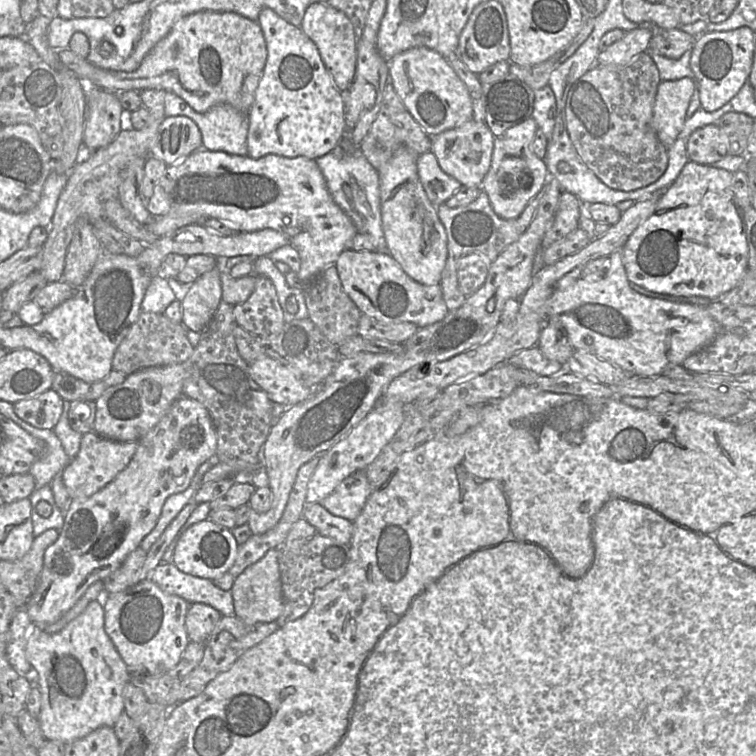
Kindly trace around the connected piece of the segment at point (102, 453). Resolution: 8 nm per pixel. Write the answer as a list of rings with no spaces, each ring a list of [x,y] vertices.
[[[94,431],[82,435],[80,449],[60,471],[60,477],[72,500],[87,499],[110,483],[130,462],[137,442],[119,442],[101,437]]]

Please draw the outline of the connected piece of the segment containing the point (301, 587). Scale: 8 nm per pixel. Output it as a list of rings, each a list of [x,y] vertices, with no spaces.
[[[305,519],[296,521],[287,534],[286,539],[275,547],[278,554],[278,565],[281,580],[283,610],[276,620],[279,627],[302,617],[312,606],[316,590],[327,586],[340,577],[350,560],[350,545],[321,535]]]

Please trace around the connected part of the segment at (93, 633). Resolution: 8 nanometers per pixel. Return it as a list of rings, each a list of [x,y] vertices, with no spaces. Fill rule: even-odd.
[[[104,600],[92,601],[86,609],[61,631],[48,634],[37,627],[26,645],[26,658],[38,672],[38,688],[42,694],[39,722],[46,740],[71,744],[100,727],[113,727],[124,712],[123,692],[130,673],[104,629]]]

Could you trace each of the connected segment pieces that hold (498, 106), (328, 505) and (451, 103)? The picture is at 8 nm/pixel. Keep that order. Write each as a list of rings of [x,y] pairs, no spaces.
[[[514,75],[483,86],[485,123],[495,137],[531,118],[535,91]]]
[[[357,471],[342,480],[320,504],[332,515],[355,521],[370,495],[365,471]]]
[[[426,47],[401,52],[389,62],[389,78],[406,109],[431,138],[473,120],[467,87],[439,53]]]

